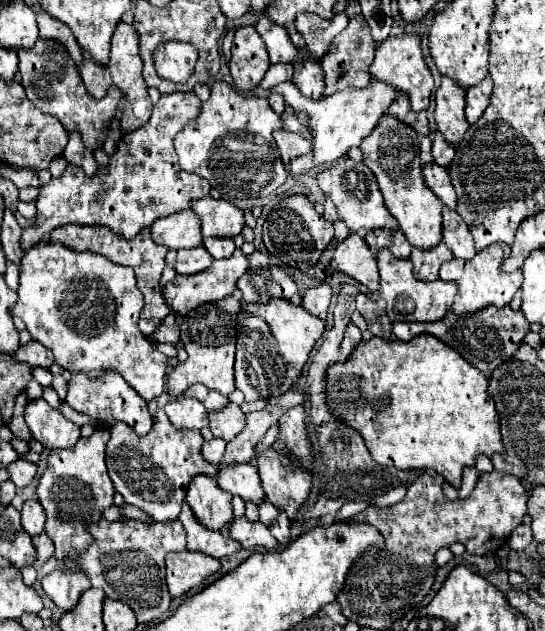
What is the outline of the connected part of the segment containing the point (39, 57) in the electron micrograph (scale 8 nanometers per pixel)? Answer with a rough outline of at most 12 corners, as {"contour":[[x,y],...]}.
{"contour":[[67,48],[19,50],[27,98],[95,150],[121,100],[85,90]]}

